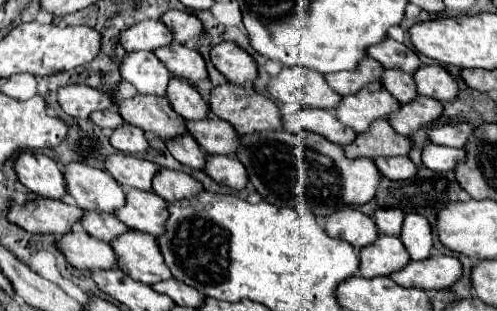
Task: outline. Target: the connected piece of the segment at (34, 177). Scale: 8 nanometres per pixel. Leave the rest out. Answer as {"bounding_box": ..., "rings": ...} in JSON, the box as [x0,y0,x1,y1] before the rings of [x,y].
{"bounding_box":[16,152,66,200],"rings":[[[24,152],[16,160],[18,180],[36,196],[60,200],[66,196],[66,178],[58,162],[36,152]]]}

